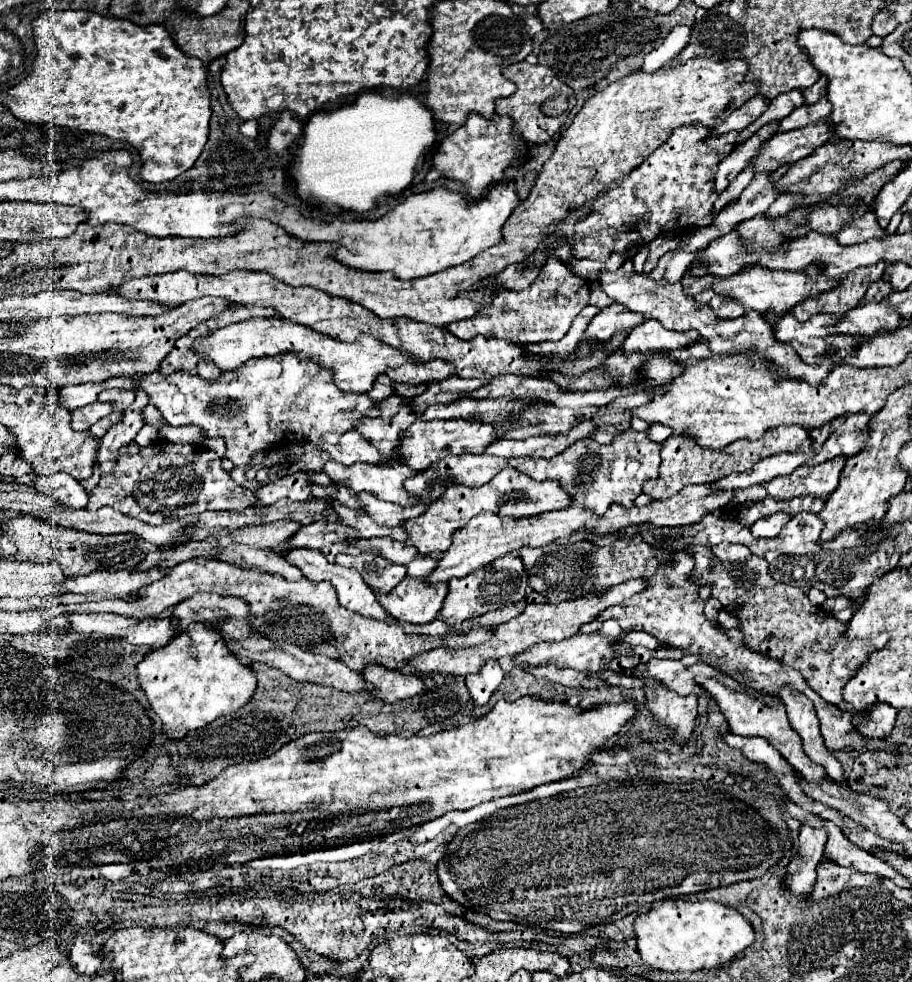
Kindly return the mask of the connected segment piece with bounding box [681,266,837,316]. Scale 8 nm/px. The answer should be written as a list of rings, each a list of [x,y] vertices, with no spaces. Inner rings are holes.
[[[751,266],[749,270],[741,270],[741,274],[735,274],[733,278],[717,278],[713,274],[705,274],[705,276],[685,274],[681,278],[681,286],[685,286],[685,294],[689,294],[689,298],[693,298],[701,290],[717,290],[717,294],[725,294],[727,298],[733,298],[735,302],[741,302],[741,306],[745,306],[747,310],[757,310],[761,314],[775,314],[775,316],[779,316],[779,314],[791,310],[801,300],[809,298],[809,296],[817,296],[817,294],[821,294],[825,290],[835,288],[837,280],[821,276],[819,280],[813,282],[813,280],[809,280],[801,272],[763,270],[761,266]]]

